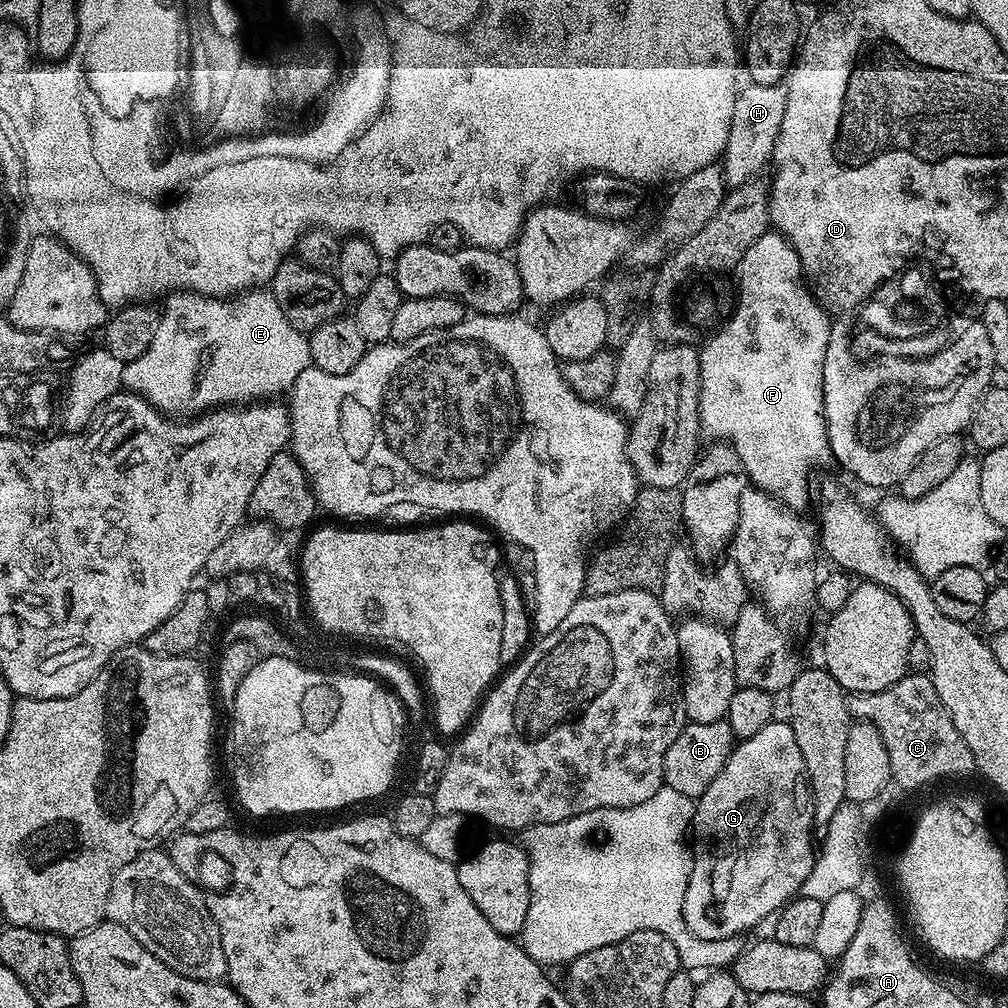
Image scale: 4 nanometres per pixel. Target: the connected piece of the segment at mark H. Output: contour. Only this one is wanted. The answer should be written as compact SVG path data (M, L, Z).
M749 83L746 86L737 91L730 134L727 135L727 146L720 164L724 182L729 189L757 179L762 174L760 172L767 169L786 110L787 89L783 85L758 86Z

